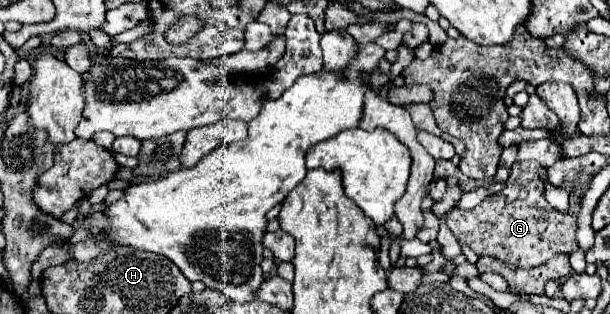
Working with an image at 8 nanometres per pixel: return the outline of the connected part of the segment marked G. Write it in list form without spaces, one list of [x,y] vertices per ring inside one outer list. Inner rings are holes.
[[[515,162],[511,176],[501,192],[487,196],[473,210],[453,208],[445,216],[445,222],[453,236],[461,244],[467,244],[471,250],[475,250],[477,256],[497,258],[511,268],[535,268],[559,254],[573,254],[575,250],[579,250],[575,236],[577,214],[585,192],[591,188],[591,182],[583,184],[579,170],[571,170],[567,174],[563,188],[569,192],[569,212],[563,214],[545,200],[545,182],[537,174],[537,168],[545,166],[527,168],[521,162]]]

